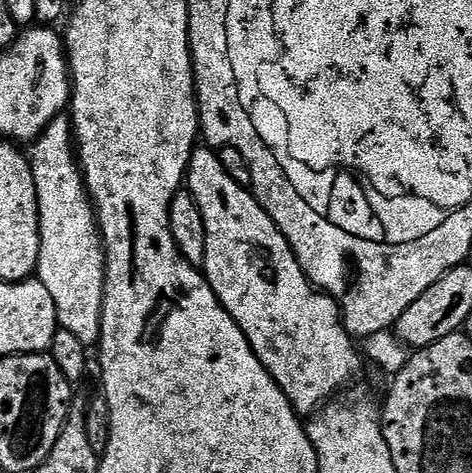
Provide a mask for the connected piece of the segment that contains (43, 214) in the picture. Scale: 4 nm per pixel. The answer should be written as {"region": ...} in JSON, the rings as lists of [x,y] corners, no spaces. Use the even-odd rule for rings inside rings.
{"region":[[[69,114],[57,115],[41,135],[34,140],[28,151],[28,158],[32,165],[32,177],[36,181],[36,197],[38,198],[38,220],[40,221],[40,257],[38,258],[38,269],[36,277],[52,293],[52,301],[56,301],[56,317],[61,330],[73,333],[87,349],[93,348],[98,340],[102,338],[102,298],[106,288],[106,248],[102,245],[102,233],[98,229],[98,216],[94,205],[90,201],[90,193],[86,190],[86,181],[82,177],[82,169],[76,158],[75,148],[72,146],[72,119]]]}

